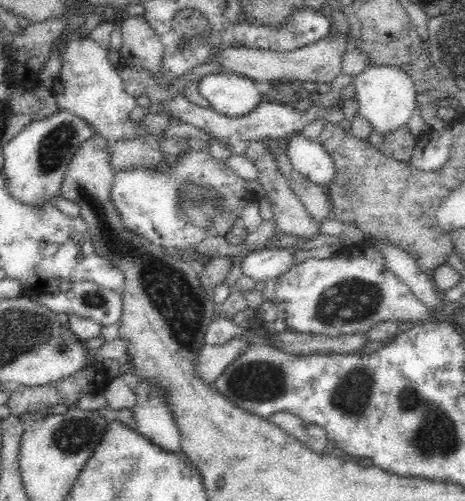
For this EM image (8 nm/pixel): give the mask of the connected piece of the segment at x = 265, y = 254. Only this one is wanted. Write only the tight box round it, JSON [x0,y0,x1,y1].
[240,247,294,282]

